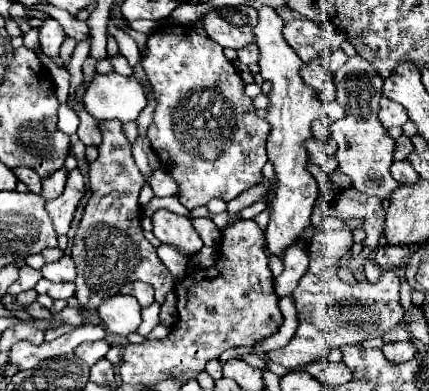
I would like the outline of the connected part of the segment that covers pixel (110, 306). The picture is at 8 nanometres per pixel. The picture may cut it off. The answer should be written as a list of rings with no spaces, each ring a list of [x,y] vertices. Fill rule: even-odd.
[[[115,293],[101,301],[99,317],[103,319],[107,331],[119,337],[127,337],[141,325],[141,305],[131,295]]]

